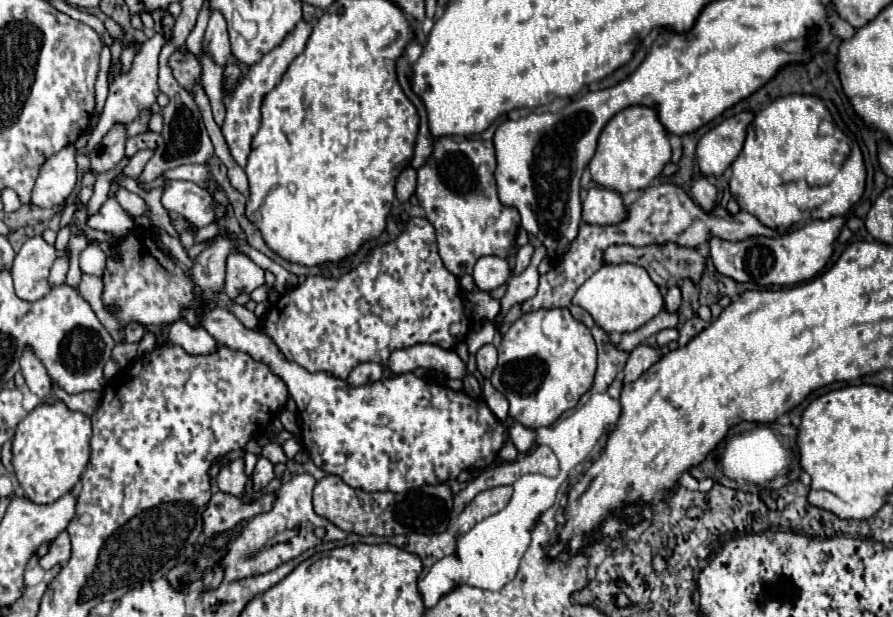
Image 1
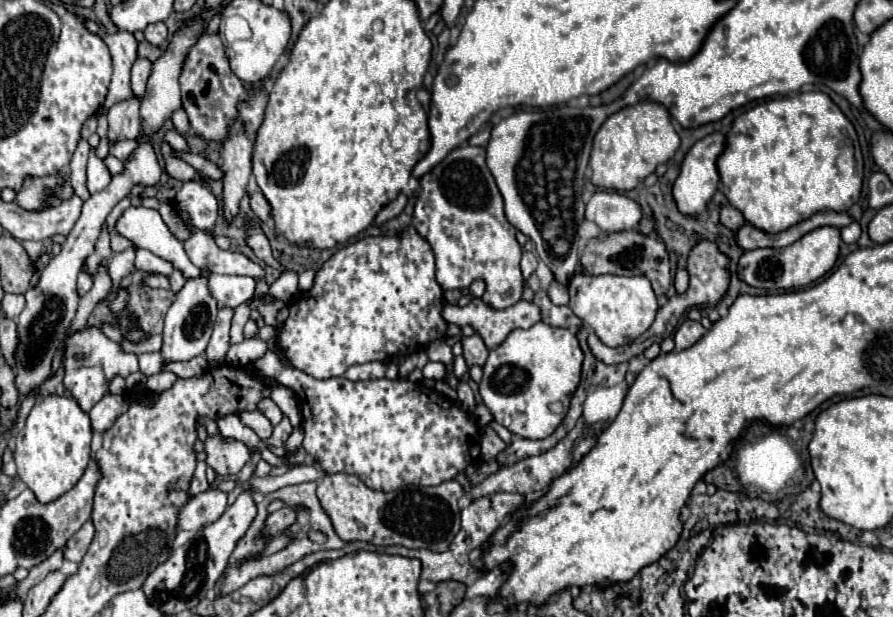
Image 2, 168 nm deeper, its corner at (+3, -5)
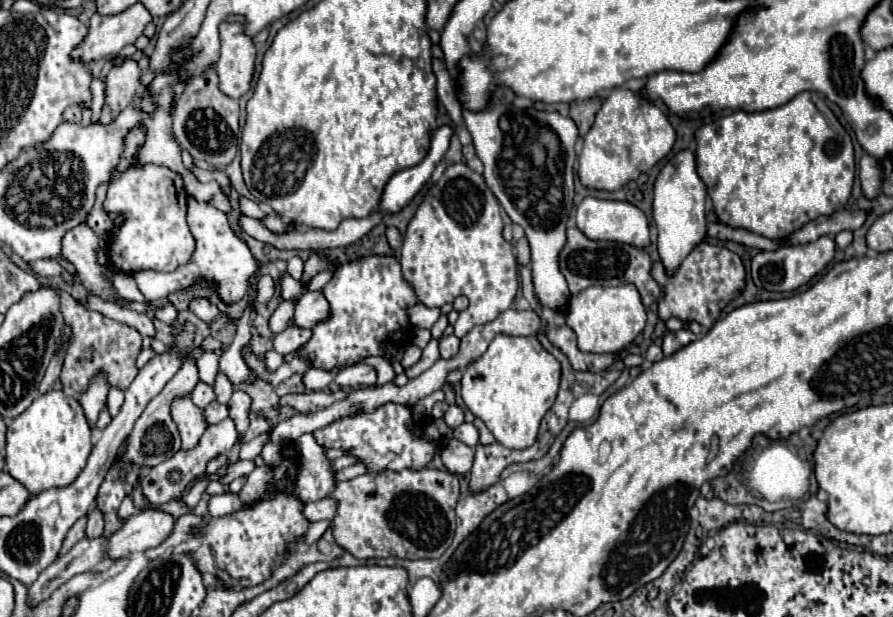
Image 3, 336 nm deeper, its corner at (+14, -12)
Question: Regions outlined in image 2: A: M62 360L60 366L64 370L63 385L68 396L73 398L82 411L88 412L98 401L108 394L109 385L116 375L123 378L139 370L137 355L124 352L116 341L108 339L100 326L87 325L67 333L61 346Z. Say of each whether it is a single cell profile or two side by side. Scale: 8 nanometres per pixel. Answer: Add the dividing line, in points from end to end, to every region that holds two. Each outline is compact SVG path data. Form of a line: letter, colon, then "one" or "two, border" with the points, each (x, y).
A: one

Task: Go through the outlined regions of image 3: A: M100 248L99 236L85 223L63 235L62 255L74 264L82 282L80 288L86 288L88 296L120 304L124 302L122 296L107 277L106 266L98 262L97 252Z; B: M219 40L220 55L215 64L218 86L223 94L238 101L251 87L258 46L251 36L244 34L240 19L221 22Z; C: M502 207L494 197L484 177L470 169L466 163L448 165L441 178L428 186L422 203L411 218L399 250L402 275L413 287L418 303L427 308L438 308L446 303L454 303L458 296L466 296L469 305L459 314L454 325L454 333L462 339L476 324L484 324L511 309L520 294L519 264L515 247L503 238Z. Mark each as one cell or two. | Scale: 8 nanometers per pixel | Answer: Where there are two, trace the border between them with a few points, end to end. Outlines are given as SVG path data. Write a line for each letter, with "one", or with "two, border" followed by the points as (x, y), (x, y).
A: one
B: one
C: one

